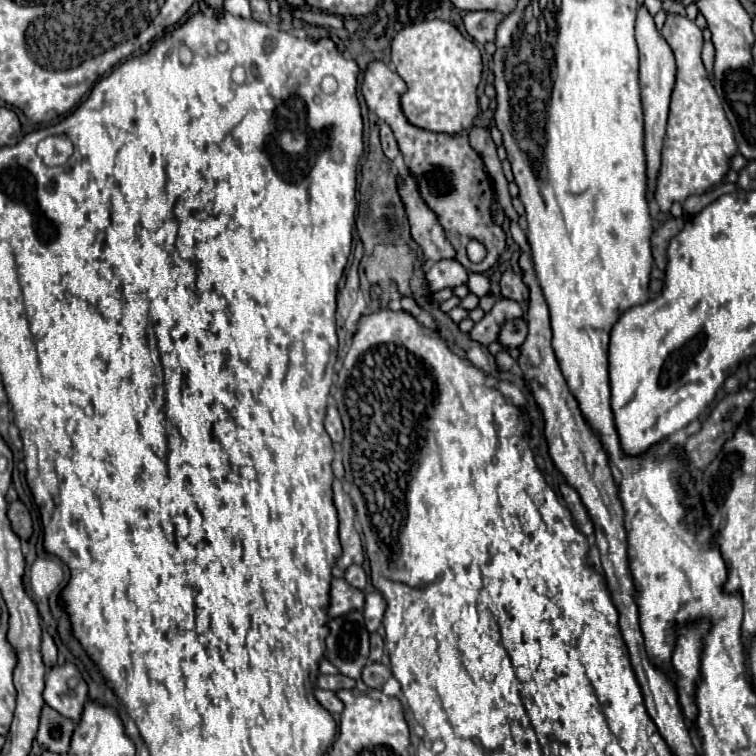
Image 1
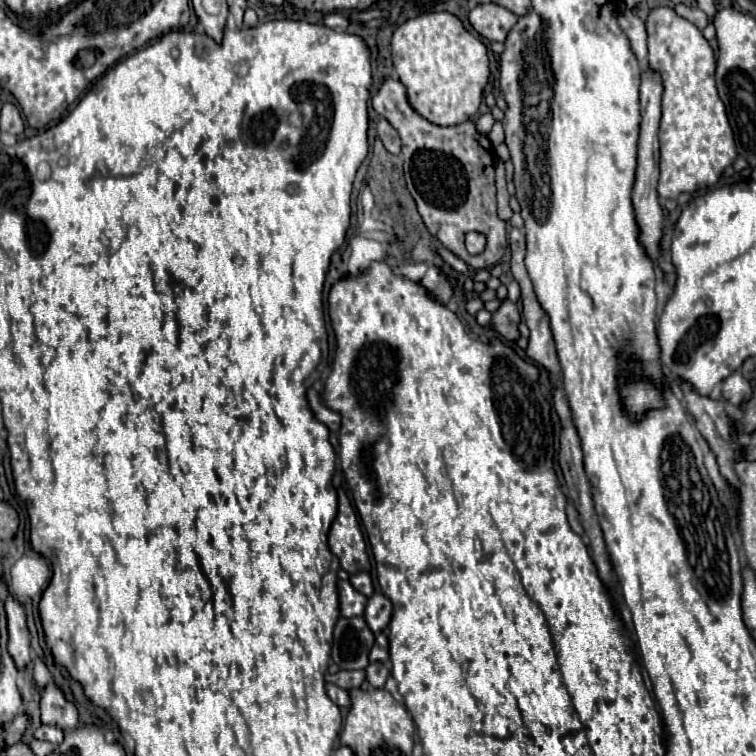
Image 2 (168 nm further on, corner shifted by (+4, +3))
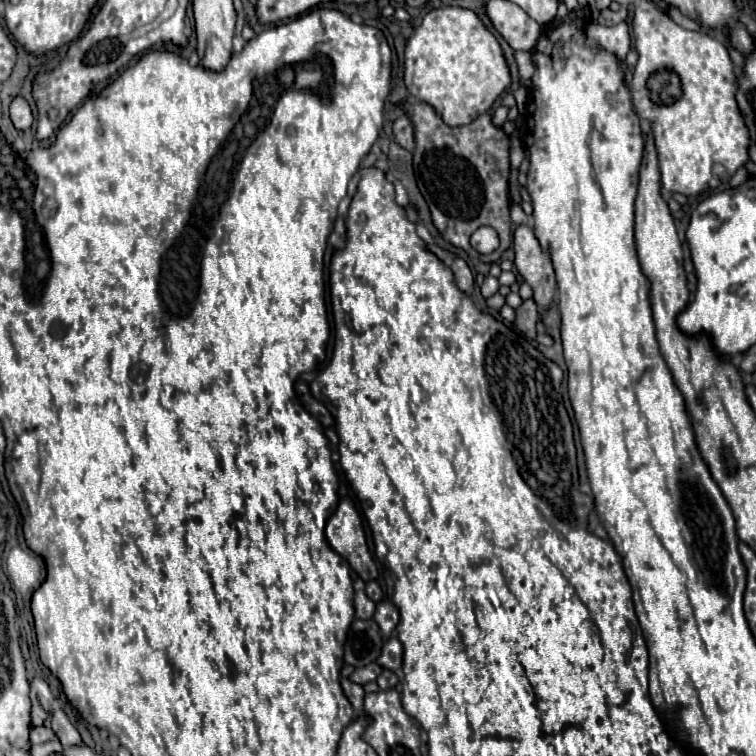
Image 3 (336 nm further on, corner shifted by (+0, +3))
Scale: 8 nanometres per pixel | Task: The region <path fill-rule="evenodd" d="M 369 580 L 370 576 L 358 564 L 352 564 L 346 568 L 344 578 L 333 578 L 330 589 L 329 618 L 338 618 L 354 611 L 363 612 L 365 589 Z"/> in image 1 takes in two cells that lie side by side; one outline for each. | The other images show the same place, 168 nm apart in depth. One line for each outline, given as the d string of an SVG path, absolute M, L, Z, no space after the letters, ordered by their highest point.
M352 564L346 568L344 578L350 586L356 587L356 589L360 589L360 591L365 591L370 580L370 576L368 576L362 566L358 564Z
M345 578L331 582L329 618L338 618L354 611L363 612L365 591L350 586Z

